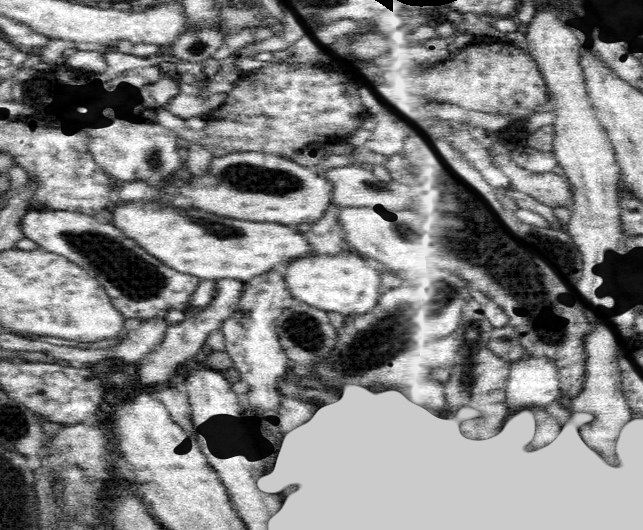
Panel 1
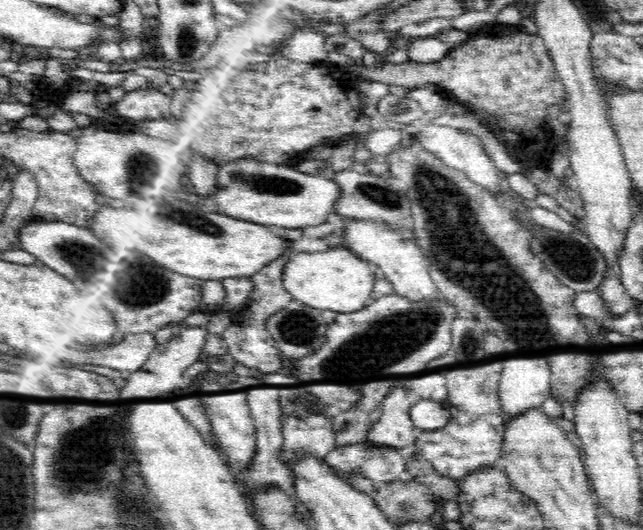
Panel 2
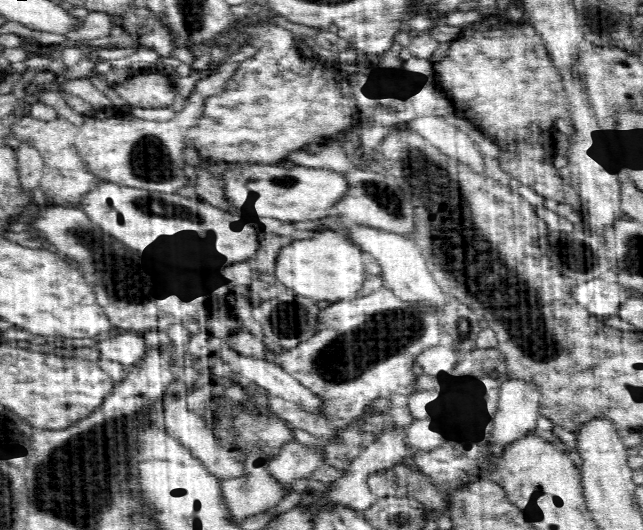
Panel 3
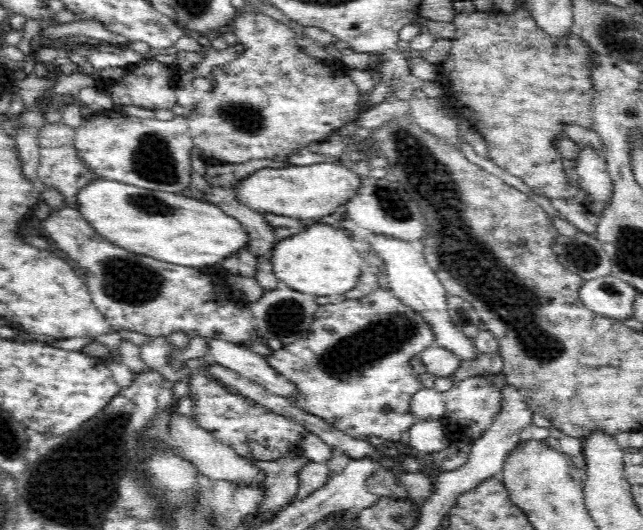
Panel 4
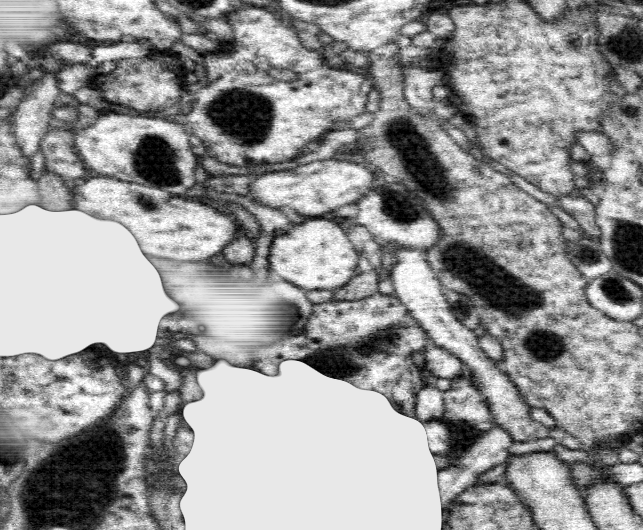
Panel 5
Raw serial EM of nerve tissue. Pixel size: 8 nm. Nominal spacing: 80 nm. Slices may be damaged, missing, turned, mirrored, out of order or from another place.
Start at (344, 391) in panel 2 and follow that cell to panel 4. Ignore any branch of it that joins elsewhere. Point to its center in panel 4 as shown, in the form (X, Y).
(239, 359)

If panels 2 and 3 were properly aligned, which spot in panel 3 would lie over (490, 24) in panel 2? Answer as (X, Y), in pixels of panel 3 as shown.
(485, 26)

